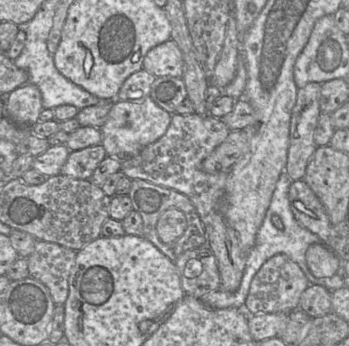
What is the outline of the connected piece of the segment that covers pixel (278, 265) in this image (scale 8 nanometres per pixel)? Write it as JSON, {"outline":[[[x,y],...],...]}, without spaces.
{"outline":[[[277,254],[254,275],[243,309],[248,315],[290,313],[299,308],[300,297],[309,285],[309,280],[296,262],[286,254]]]}

